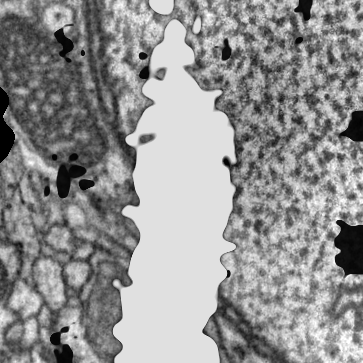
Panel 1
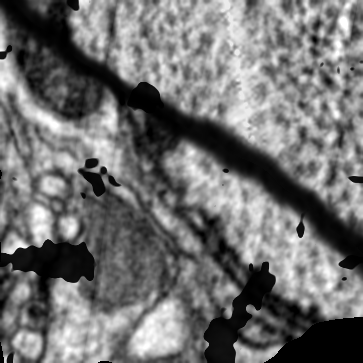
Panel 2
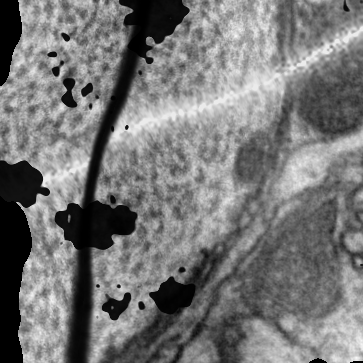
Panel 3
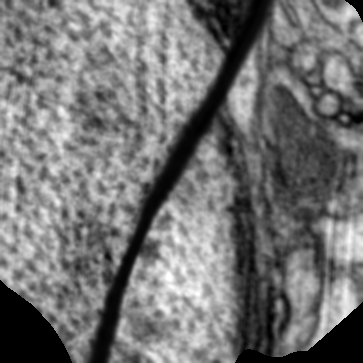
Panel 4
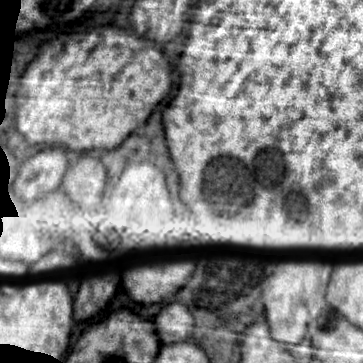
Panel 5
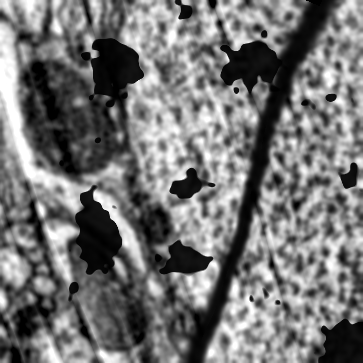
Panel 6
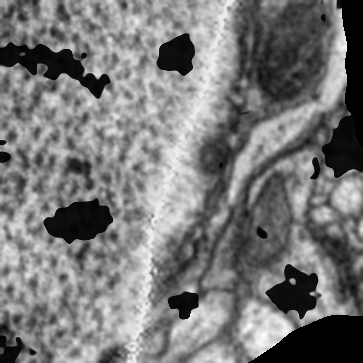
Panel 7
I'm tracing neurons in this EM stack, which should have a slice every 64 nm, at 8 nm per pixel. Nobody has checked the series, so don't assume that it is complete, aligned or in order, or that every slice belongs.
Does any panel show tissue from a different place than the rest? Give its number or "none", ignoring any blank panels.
5

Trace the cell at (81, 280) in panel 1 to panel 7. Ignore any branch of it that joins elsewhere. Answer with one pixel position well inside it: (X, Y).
(325, 215)

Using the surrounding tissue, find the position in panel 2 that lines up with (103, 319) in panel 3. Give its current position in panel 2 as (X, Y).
(319, 276)

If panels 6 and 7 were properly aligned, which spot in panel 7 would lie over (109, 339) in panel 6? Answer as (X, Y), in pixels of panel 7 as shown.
(269, 265)

